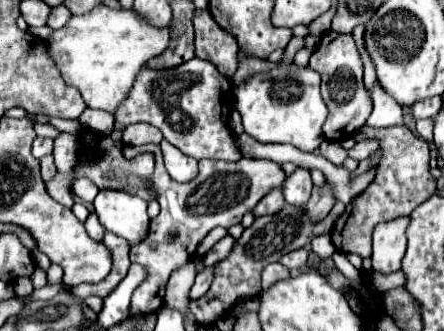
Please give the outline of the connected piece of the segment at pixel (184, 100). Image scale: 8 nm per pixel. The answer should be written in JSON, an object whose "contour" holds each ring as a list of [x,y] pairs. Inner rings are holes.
{"contour":[[[193,57],[191,61],[171,67],[171,69],[149,69],[143,67],[129,89],[129,95],[115,115],[115,139],[121,141],[121,133],[131,123],[155,125],[163,137],[179,147],[185,155],[193,159],[221,159],[237,161],[241,151],[233,143],[233,131],[229,127],[229,115],[233,109],[233,85],[217,71],[209,61]],[[227,105],[227,123],[223,117],[223,107]]]}

